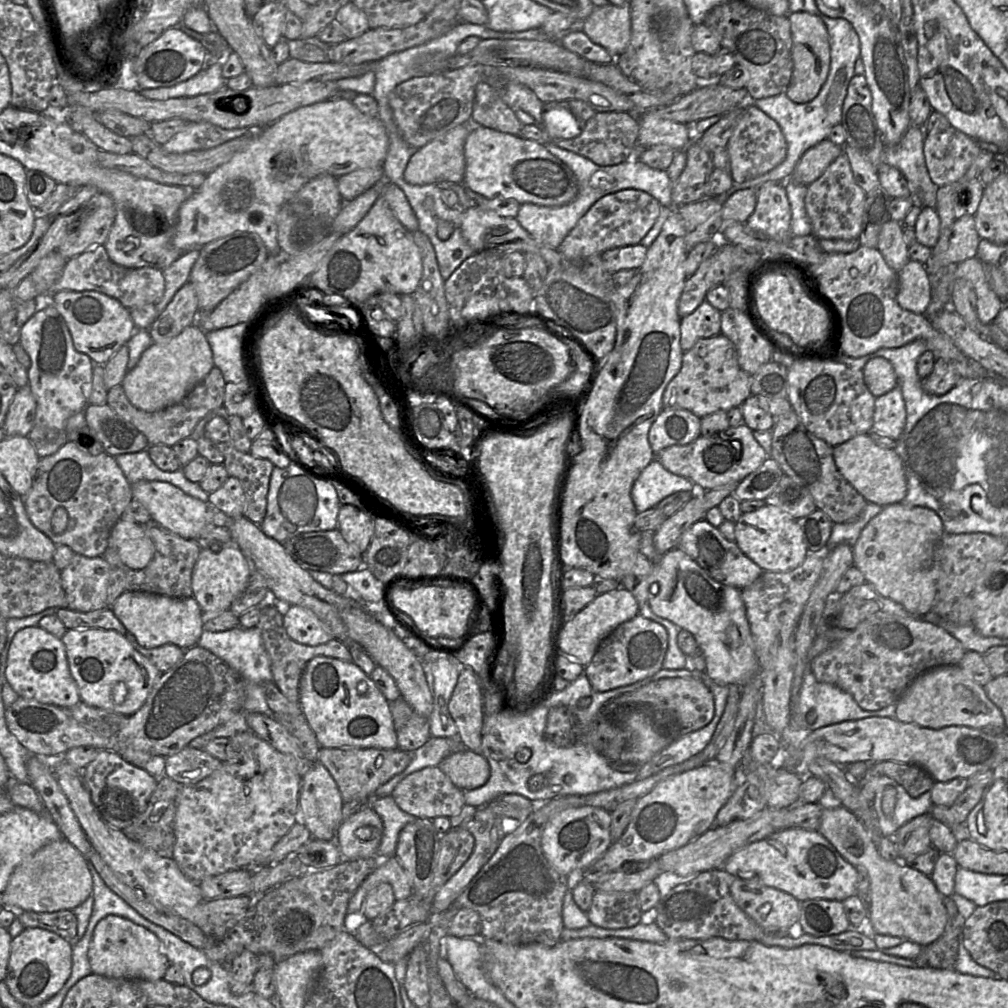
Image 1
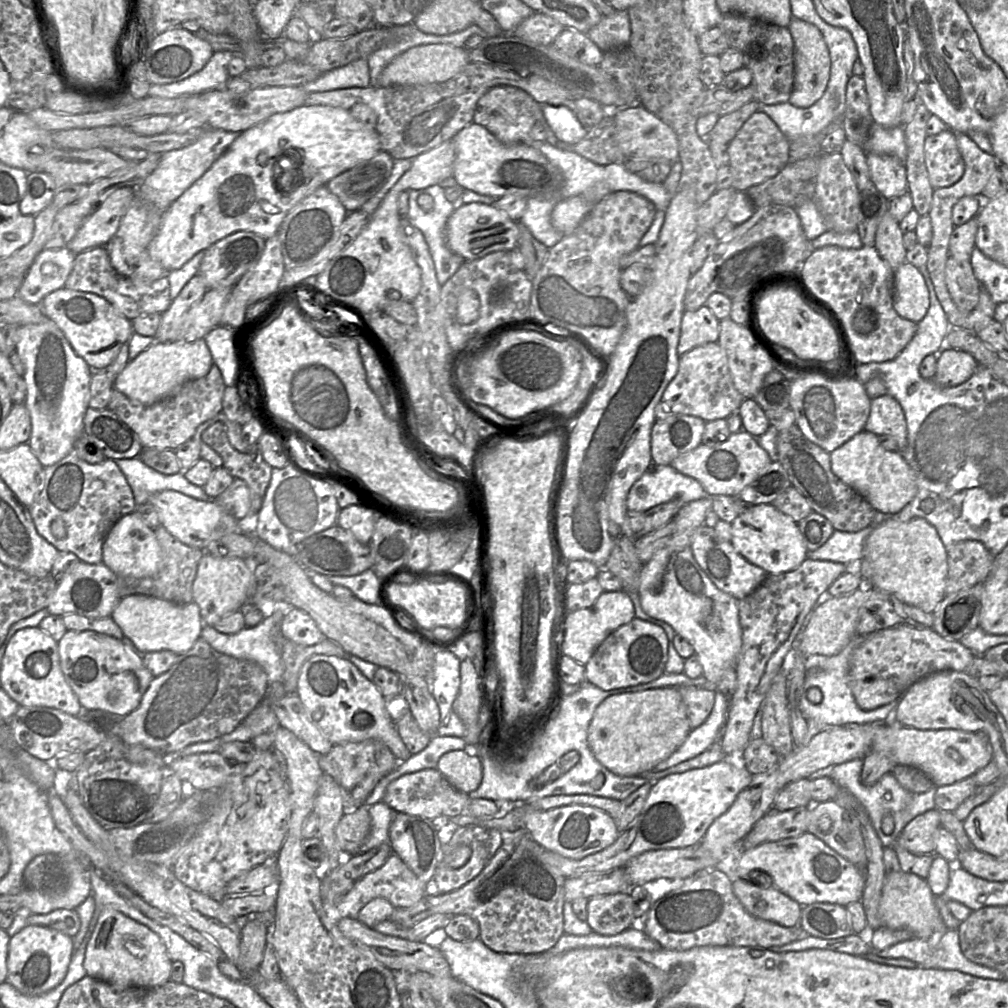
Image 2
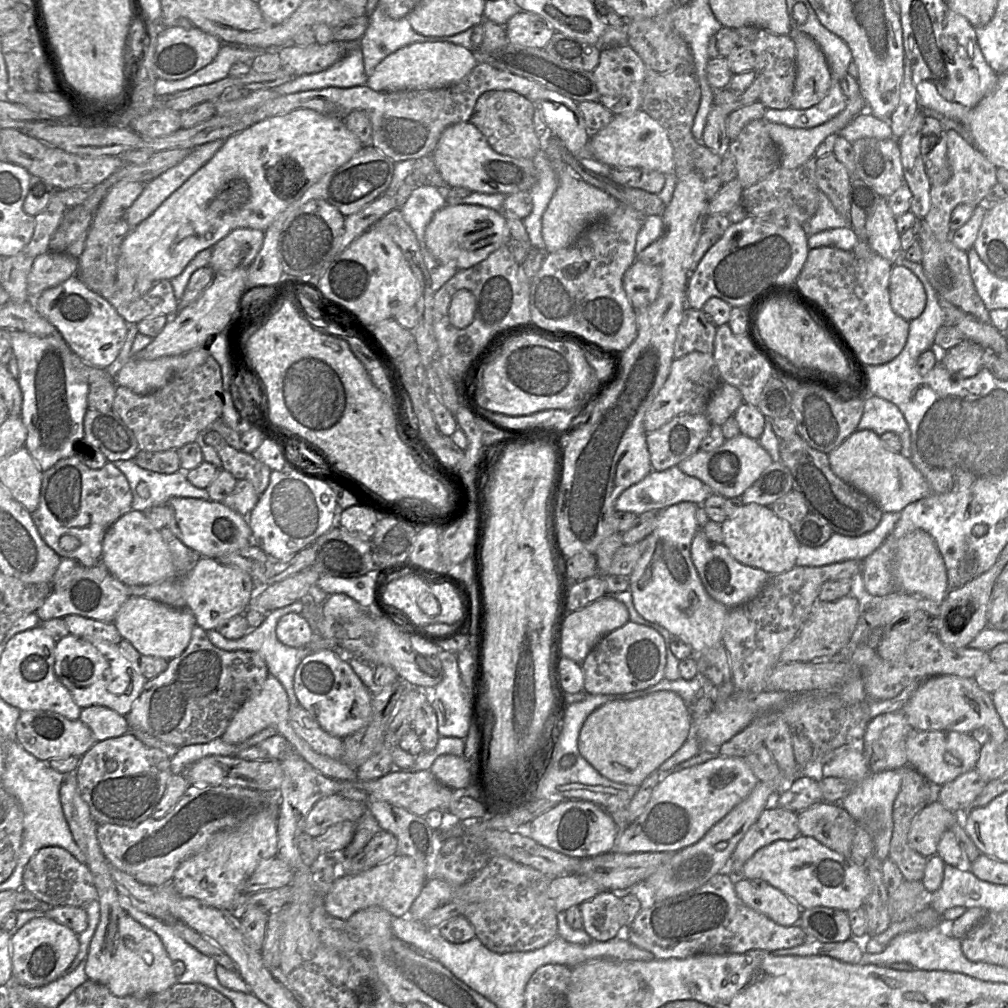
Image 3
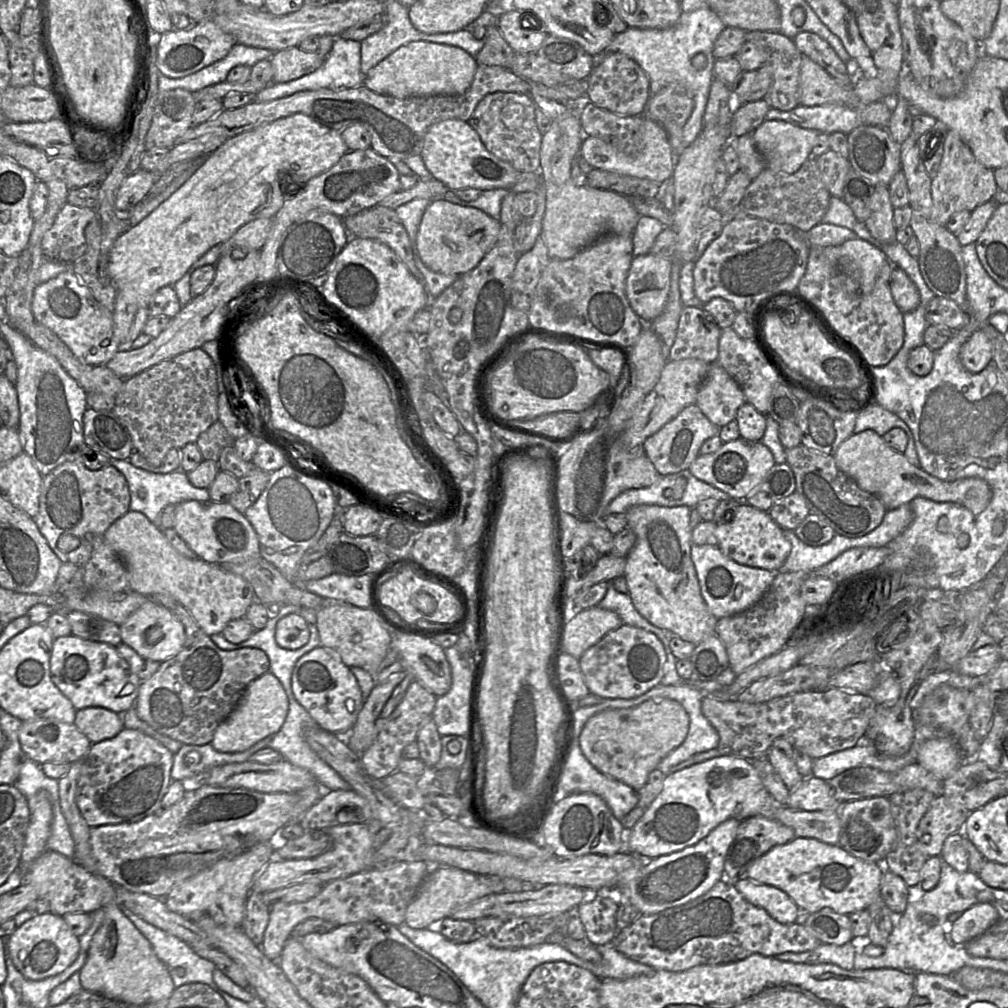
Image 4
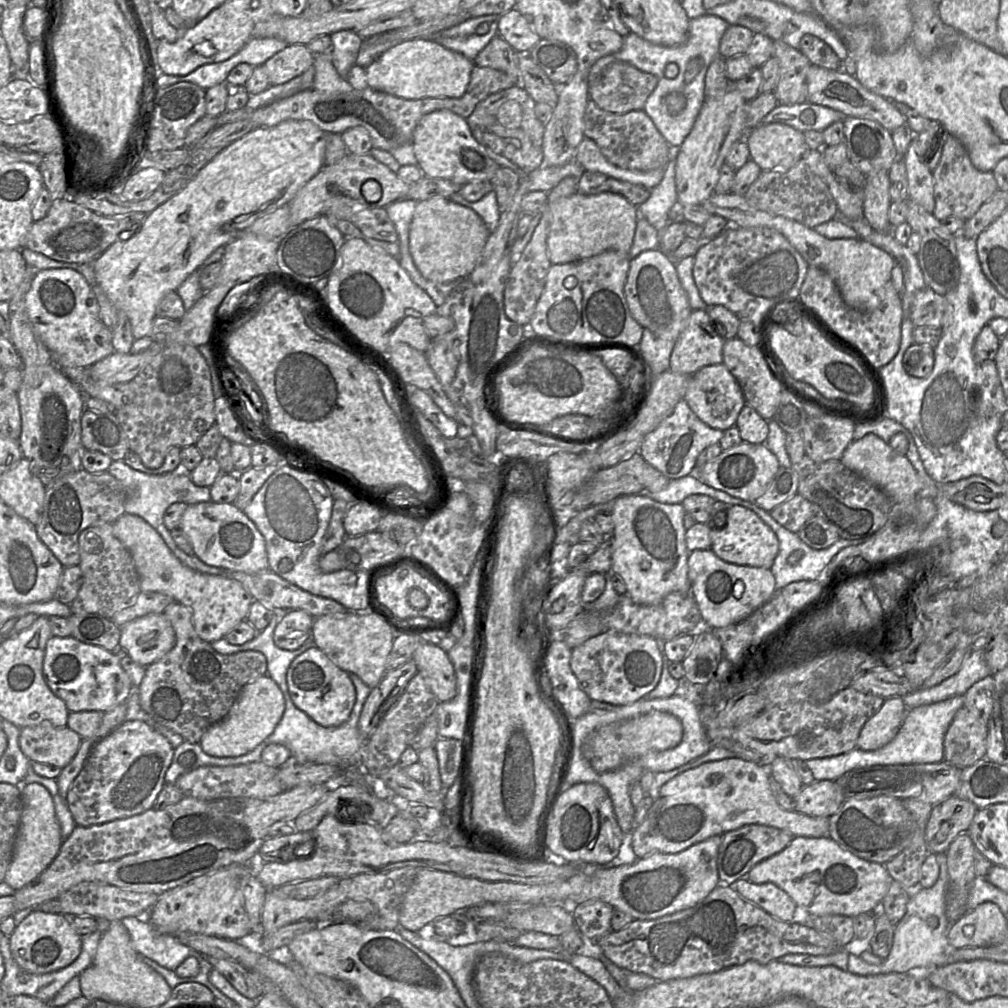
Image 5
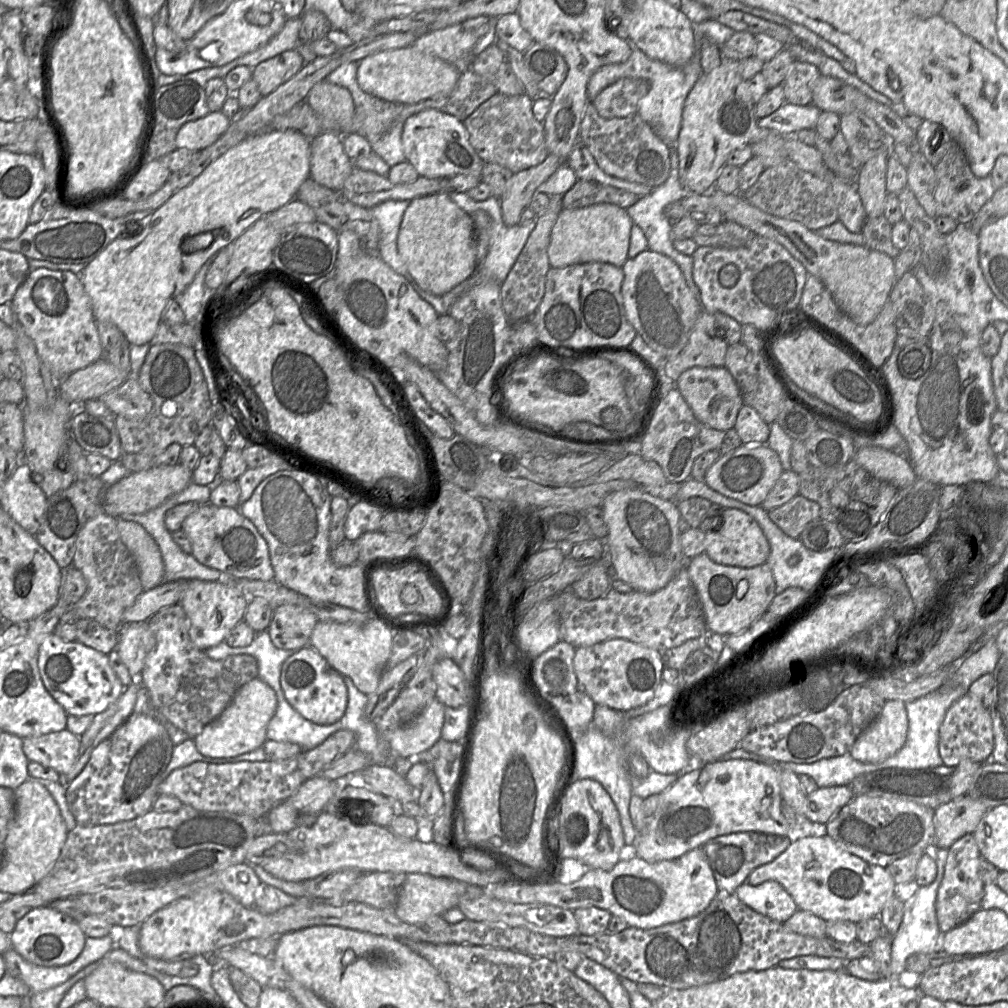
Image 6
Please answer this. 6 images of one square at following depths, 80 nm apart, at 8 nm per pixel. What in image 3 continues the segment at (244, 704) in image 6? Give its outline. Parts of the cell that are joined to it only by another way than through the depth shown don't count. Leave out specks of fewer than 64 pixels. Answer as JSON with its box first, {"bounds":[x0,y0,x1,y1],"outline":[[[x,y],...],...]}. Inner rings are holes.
{"bounds":[221,674,290,743],"outline":[[[269,674],[260,692],[249,698],[236,712],[221,739],[241,743],[267,727],[288,721],[290,701],[281,682]]]}

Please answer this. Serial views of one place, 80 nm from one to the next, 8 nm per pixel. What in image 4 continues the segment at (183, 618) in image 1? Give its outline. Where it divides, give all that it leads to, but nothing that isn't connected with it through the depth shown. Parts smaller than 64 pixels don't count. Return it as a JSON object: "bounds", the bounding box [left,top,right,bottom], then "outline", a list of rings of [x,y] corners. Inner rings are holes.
{"bounds":[119,599,185,662],"outline":[[[149,599],[119,626],[121,643],[132,648],[138,655],[162,662],[177,655],[185,643],[185,629],[173,611]]]}

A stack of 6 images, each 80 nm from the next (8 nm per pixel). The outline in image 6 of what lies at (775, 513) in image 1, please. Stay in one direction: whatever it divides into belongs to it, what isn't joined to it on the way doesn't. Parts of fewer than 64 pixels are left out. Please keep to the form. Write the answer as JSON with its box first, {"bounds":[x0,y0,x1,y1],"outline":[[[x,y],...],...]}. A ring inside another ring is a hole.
{"bounds":[705,508,770,568],"outline":[[[726,508],[723,510],[723,524],[719,530],[705,533],[705,553],[718,564],[752,568],[767,562],[770,545],[753,517],[742,510]]]}

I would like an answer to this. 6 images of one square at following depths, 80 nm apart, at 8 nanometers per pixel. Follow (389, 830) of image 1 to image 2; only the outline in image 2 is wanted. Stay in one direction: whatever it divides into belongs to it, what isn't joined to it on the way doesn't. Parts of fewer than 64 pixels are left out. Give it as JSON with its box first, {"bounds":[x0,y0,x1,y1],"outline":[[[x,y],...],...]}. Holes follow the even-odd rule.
{"bounds":[360,801,397,853],"outline":[[[382,801],[369,807],[368,812],[370,815],[370,831],[360,847],[360,853],[389,842],[389,827],[395,813],[397,813]]]}

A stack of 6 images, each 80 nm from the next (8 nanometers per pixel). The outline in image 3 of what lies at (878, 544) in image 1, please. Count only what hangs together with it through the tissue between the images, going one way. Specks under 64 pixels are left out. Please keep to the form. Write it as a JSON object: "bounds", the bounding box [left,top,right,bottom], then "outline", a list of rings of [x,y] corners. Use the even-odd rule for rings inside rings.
{"bounds":[893,529,949,604],"outline":[[[917,529],[904,535],[899,541],[894,555],[893,574],[902,591],[925,597],[941,604],[949,586],[945,563],[934,539],[929,533]]]}

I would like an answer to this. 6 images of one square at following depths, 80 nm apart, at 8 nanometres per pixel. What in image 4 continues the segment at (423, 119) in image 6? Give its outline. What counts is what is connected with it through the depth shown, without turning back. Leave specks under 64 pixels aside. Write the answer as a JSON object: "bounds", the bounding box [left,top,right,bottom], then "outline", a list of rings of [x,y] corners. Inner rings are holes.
{"bounds":[420,119,522,191],"outline":[[[459,119],[433,124],[424,136],[420,156],[432,176],[450,190],[475,188],[487,191],[504,188],[510,191],[522,175],[511,164],[489,152],[478,133],[468,122]]]}

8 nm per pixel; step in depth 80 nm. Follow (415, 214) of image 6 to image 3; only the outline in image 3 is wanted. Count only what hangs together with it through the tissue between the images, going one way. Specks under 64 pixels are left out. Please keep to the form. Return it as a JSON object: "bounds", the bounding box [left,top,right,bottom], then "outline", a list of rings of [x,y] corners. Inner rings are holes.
{"bounds":[425,204,510,270],"outline":[[[446,204],[434,214],[425,230],[427,250],[440,263],[458,270],[477,265],[510,240],[504,214],[480,205]]]}

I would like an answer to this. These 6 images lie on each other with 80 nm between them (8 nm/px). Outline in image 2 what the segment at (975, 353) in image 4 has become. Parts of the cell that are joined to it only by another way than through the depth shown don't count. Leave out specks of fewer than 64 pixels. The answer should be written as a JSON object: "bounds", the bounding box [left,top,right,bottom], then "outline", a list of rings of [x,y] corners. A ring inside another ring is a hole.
{"bounds":[933,345,978,387],"outline":[[[943,345],[933,380],[941,387],[957,386],[968,380],[978,368],[977,361],[968,352]]]}

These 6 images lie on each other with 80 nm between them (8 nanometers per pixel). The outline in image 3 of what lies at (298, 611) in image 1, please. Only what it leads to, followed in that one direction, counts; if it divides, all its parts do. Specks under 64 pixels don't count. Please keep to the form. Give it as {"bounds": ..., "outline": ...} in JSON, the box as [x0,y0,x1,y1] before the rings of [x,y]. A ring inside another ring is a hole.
{"bounds":[276,612,313,648],"outline":[[[298,612],[284,615],[276,628],[278,640],[284,645],[299,648],[313,641],[313,631],[307,619]]]}

